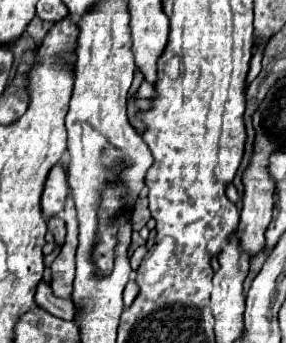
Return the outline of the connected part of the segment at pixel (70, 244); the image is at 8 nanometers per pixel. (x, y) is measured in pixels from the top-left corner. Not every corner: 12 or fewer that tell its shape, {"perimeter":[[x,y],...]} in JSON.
{"perimeter":[[71,191],[61,217],[67,239],[51,265],[51,289],[71,295],[75,279],[77,227]]}

